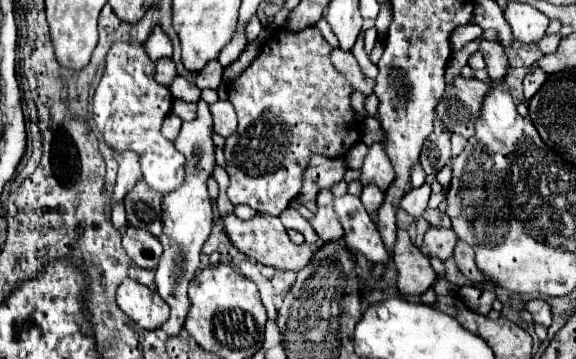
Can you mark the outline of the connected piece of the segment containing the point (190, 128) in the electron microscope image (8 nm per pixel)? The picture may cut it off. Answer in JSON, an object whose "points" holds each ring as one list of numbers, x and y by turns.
{"points":[[199,101,197,105,197,119,183,123,181,133,175,139,175,147,185,155,185,183,175,189,173,193,167,193,161,201,163,207,163,233,159,237,163,245,163,255,159,261,159,267,155,271,155,283,159,297,169,305,171,315,169,319,159,327,169,339,179,337,183,329,185,315,189,311,189,295,187,287,191,279,197,275,199,269,199,255,201,247,207,241,211,233,211,199,207,193,207,177,213,173,215,167,215,155,213,155,213,121,209,113,209,105,205,101]]}

